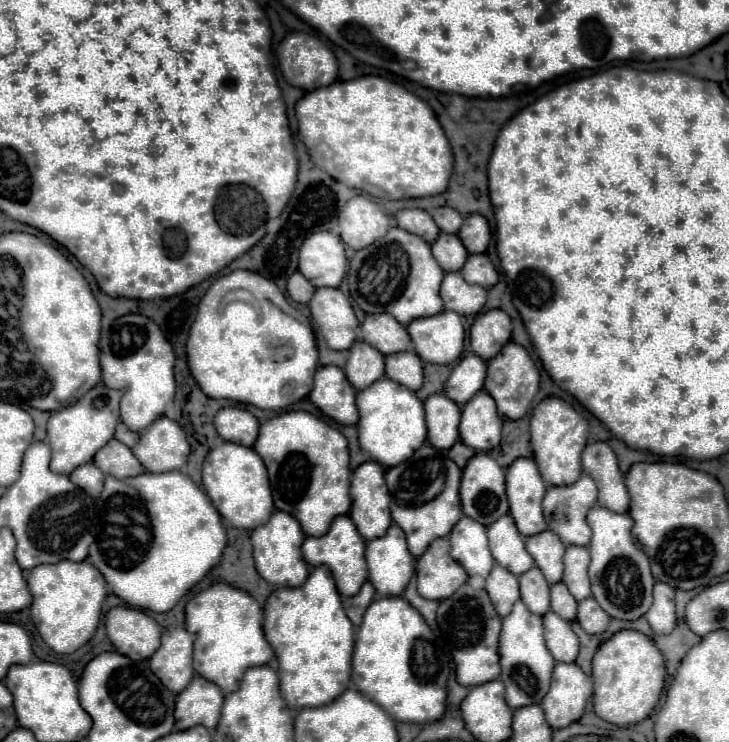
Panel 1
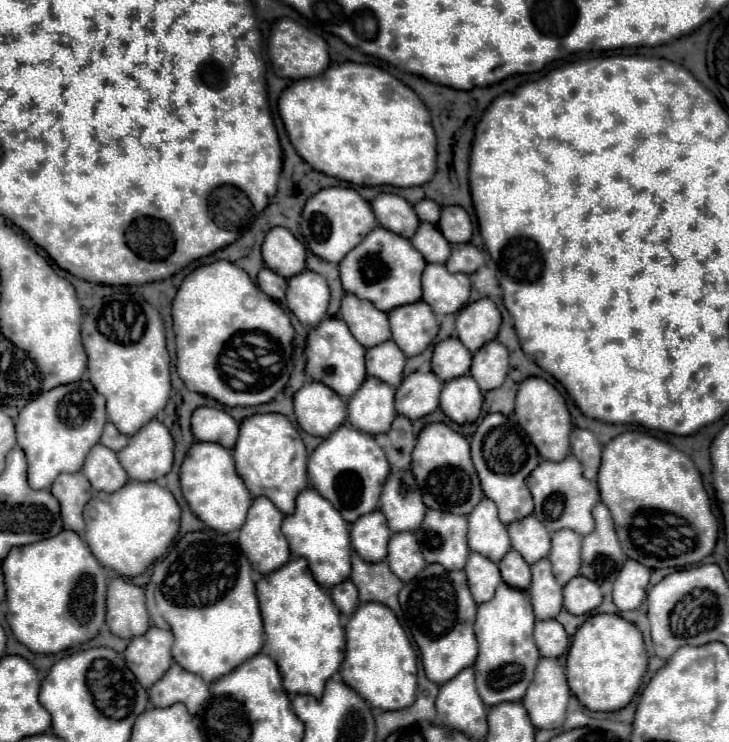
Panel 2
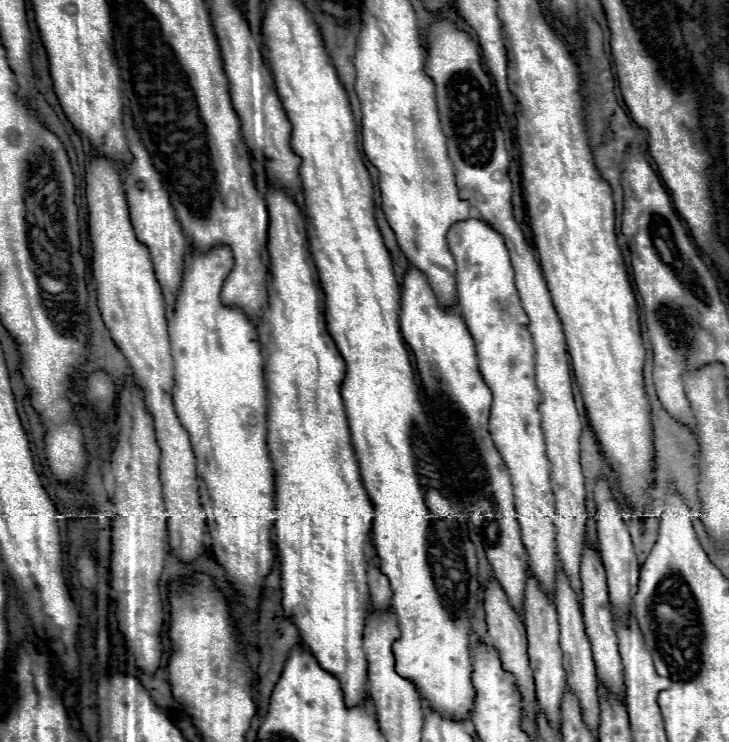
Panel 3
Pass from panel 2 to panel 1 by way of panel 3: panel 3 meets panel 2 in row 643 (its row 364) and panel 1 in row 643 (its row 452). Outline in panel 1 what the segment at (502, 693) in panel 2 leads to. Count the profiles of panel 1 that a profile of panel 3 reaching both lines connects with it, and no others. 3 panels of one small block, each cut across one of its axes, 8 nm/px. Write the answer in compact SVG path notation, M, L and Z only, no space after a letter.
M522 600L516 602L514 610L502 620L502 634L500 634L500 664L502 674L500 680L506 684L506 702L510 708L522 708L534 702L540 702L548 692L554 658L544 642L544 626L542 618L532 614Z

